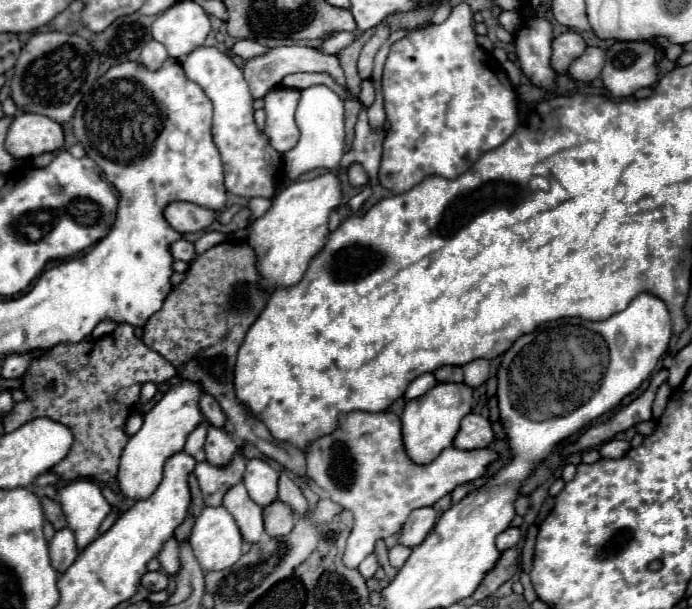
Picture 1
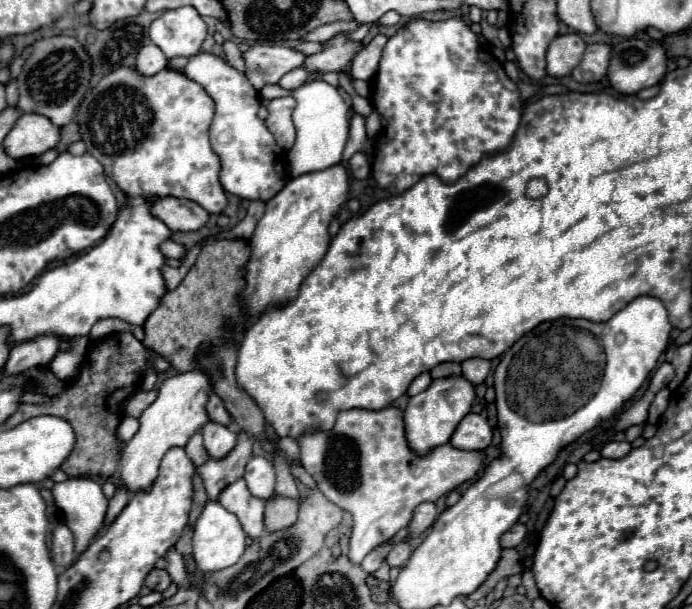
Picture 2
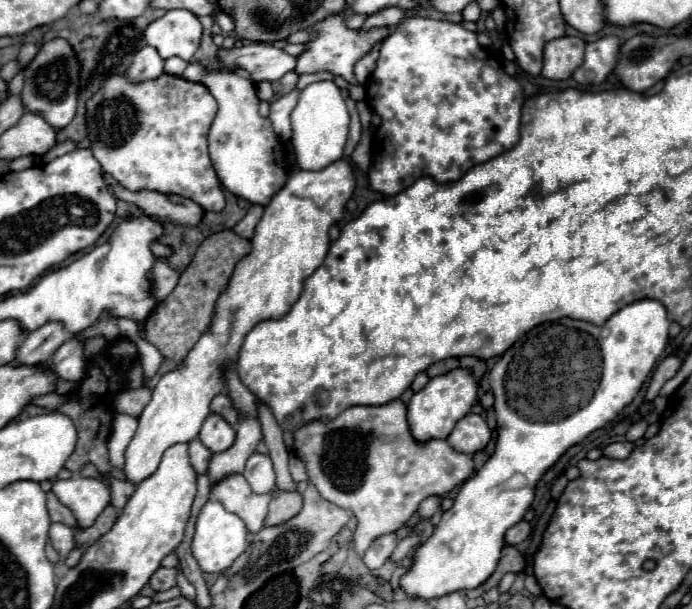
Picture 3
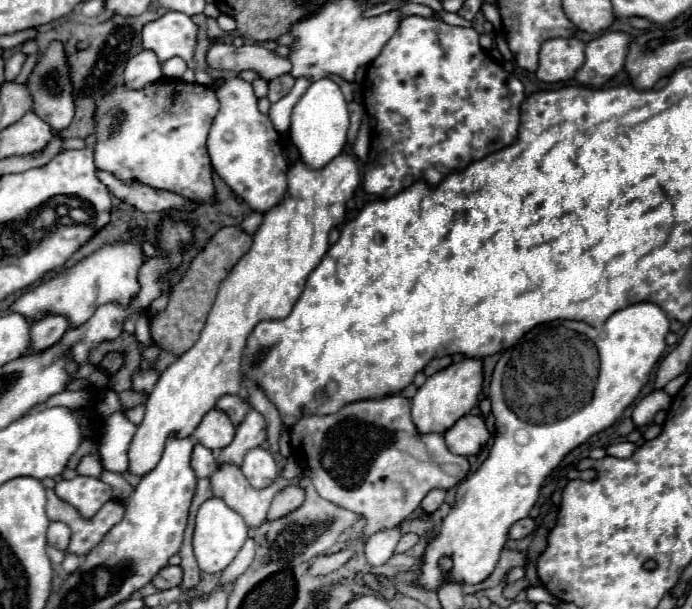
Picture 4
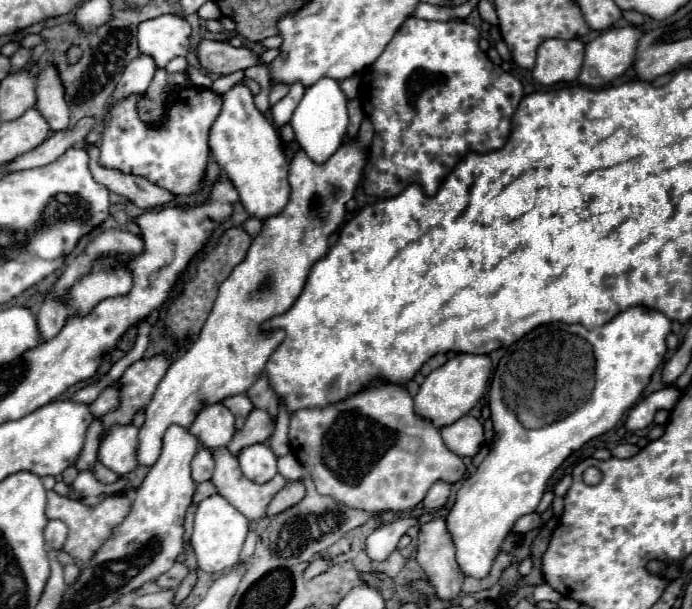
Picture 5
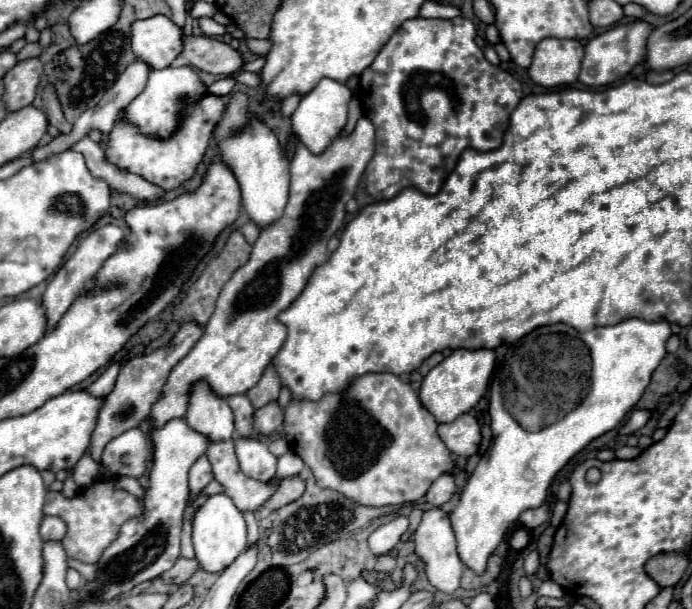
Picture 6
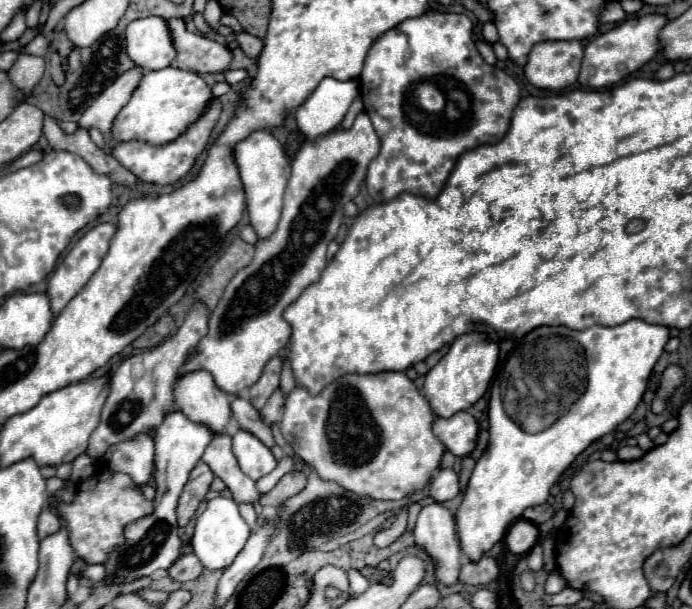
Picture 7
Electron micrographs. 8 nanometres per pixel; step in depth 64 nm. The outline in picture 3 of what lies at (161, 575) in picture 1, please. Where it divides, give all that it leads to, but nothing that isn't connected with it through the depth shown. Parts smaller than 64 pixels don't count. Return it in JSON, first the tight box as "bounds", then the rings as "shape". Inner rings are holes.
{"bounds":[150,568,178,592],"shape":[[[158,568],[158,570],[152,574],[152,578],[150,578],[150,586],[152,586],[156,592],[168,590],[168,588],[176,586],[176,574],[178,574],[176,568]]]}

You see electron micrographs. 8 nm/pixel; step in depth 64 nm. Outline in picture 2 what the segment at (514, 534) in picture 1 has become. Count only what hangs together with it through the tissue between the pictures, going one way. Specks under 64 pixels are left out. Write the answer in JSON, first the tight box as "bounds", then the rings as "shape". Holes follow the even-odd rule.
{"bounds":[500,524,526,548],"shape":[[[514,524],[514,526],[500,538],[502,548],[516,548],[516,546],[524,540],[524,536],[526,536],[526,526],[524,526],[524,524]]]}

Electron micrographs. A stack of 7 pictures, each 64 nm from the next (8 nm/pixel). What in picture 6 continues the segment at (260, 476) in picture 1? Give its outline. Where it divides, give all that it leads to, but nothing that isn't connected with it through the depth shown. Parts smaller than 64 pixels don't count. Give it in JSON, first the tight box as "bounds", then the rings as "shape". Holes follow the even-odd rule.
{"bounds":[236,438,276,482],"shape":[[[236,438],[236,456],[240,470],[260,482],[268,482],[276,474],[276,456],[268,450],[266,442],[254,438]]]}

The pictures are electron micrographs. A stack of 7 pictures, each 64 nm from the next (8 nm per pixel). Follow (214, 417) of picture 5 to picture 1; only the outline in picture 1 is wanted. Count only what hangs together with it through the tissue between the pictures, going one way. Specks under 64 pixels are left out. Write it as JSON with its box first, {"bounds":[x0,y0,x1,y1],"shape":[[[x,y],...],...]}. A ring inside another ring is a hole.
{"bounds":[204,426,238,466],"shape":[[[208,426],[204,450],[206,450],[206,462],[216,464],[216,466],[224,466],[238,452],[238,444],[232,438],[232,434],[226,432],[224,428]]]}

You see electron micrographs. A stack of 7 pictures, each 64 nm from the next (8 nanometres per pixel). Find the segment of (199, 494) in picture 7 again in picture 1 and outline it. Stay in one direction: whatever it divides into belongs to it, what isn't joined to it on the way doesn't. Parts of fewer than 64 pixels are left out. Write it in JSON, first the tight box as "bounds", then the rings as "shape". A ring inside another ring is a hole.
{"bounds":[184,424,208,462],"shape":[[[200,424],[186,440],[186,446],[184,446],[184,452],[188,452],[196,462],[204,462],[206,460],[206,454],[204,454],[204,436],[206,436],[206,430],[208,430],[208,424]]]}

